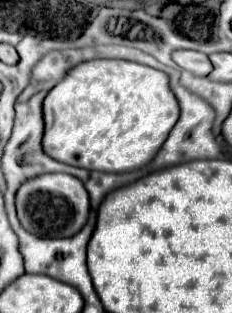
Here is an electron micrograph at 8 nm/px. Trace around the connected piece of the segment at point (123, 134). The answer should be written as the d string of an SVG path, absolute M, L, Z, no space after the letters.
M93 59L75 65L43 101L43 149L49 157L95 171L121 173L147 165L179 119L169 77L153 67Z

